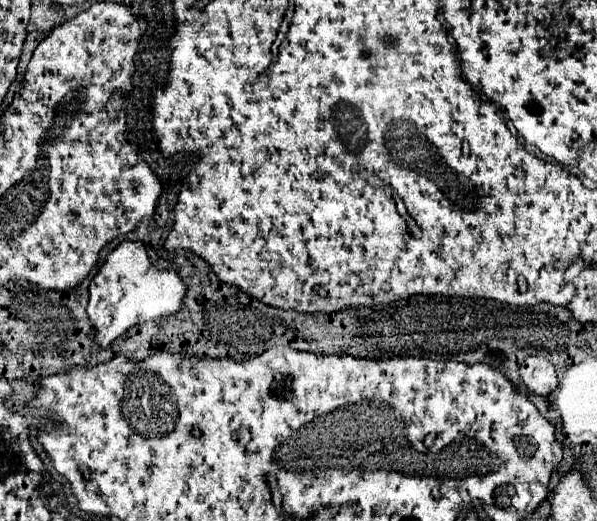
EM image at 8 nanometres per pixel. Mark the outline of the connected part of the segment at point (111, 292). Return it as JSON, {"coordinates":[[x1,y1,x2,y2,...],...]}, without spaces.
{"coordinates":[[123,241,107,255,107,261,99,267,89,285,87,313,97,329,97,343,109,347,117,337,141,323,141,319,149,321,177,313,183,305,183,297,185,283,175,271,157,271,141,241]]}

